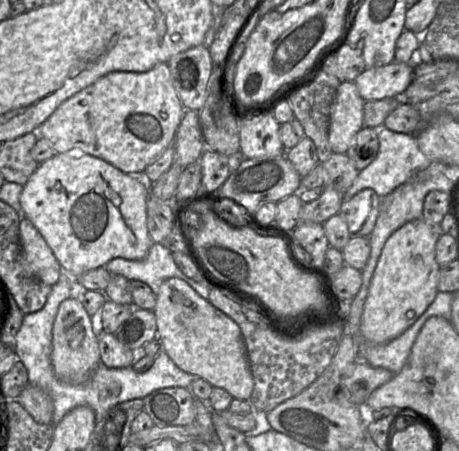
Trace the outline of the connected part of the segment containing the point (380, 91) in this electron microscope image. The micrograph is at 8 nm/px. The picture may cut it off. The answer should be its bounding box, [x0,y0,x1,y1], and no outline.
[354,62,413,101]

